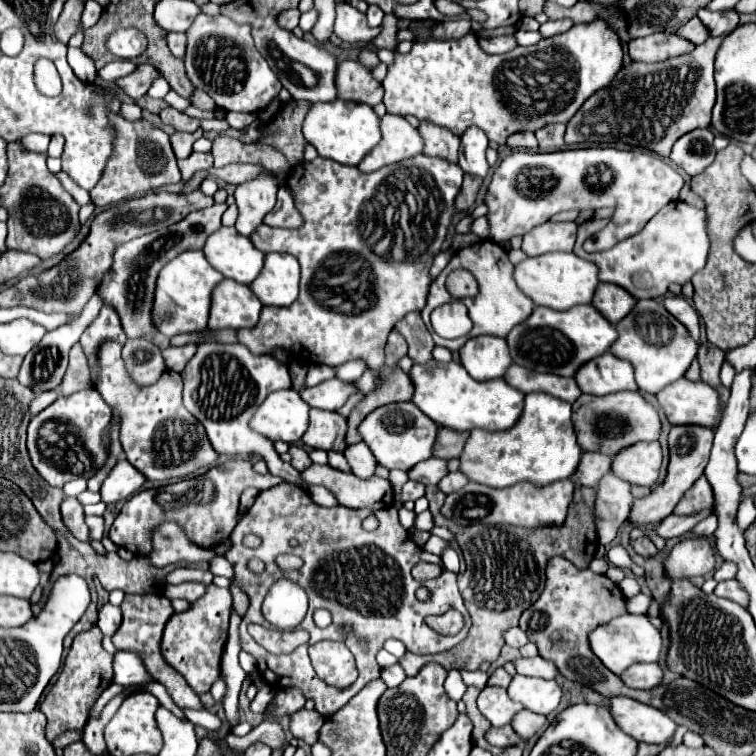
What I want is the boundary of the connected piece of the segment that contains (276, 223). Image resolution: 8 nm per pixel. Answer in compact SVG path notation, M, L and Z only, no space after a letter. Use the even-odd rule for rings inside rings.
M285 185L279 187L279 193L277 193L277 205L273 207L273 211L265 217L263 221L265 225L271 225L271 227L299 227L303 221L301 221L301 215L297 213L295 205L293 205L293 195L291 195L291 189L287 189Z

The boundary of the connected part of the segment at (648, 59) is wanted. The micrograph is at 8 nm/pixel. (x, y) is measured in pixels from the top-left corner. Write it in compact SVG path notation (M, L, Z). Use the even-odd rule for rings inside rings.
M661 31L647 35L643 39L631 39L629 41L629 55L633 61L641 63L663 63L667 59L687 55L695 49L695 45L689 39L677 37L677 33Z

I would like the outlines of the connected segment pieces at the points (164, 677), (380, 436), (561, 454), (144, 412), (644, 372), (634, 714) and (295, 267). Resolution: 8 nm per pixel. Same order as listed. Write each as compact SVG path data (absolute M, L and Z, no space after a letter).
M145 593L145 595L127 595L129 599L123 601L121 609L123 609L123 623L121 629L113 635L113 643L117 649L121 651L129 651L135 653L137 657L141 657L145 669L149 671L149 675L163 683L167 693L171 695L171 699L175 701L175 705L179 709L195 709L195 711L203 711L203 703L201 699L193 693L193 689L187 685L187 681L181 677L181 673L177 673L173 667L165 665L161 651L159 651L159 643L161 643L161 635L163 635L163 627L169 621L169 617L173 615L173 607L171 601L165 595L155 595L155 593Z
M397 403L397 405L385 405L369 413L365 421L359 425L359 433L373 451L379 465L387 469L409 471L419 461L433 457L439 425L433 419L425 417L425 413L421 413L421 409L417 409L413 403Z
M529 393L525 397L525 409L511 431L491 433L477 429L469 435L461 455L461 471L471 481L489 487L511 487L523 481L547 487L555 481L569 479L579 467L581 453L583 449L577 443L571 423L571 405L547 393Z
M117 341L101 345L101 383L97 391L105 403L121 413L121 445L127 461L149 481L169 481L189 477L191 473L213 467L219 453L211 447L205 427L183 407L183 379L177 371L167 369L153 385L137 385L127 373Z
M639 299L633 311L615 327L619 331L619 339L613 343L611 353L633 363L635 381L641 393L659 393L669 383L681 379L697 357L697 341L689 335L685 325L655 299Z
M613 697L609 709L617 725L625 733L635 737L635 741L659 745L675 735L675 721L651 705L639 703L629 697Z
M267 253L263 273L249 285L263 305L287 307L299 295L299 261L285 253Z

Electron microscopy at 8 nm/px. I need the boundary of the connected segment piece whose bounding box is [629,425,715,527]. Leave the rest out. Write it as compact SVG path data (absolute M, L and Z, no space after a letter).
M675 425L671 429L671 433L669 433L671 459L669 459L667 477L659 487L655 487L651 491L651 495L647 495L643 499L637 499L633 503L633 513L629 515L631 525L645 527L645 525L651 525L651 523L661 521L667 515L671 515L673 507L681 501L685 491L691 489L691 485L703 475L703 469L709 461L709 451L711 451L711 445L713 445L713 437L715 437L715 431L711 427L703 427L703 425Z

